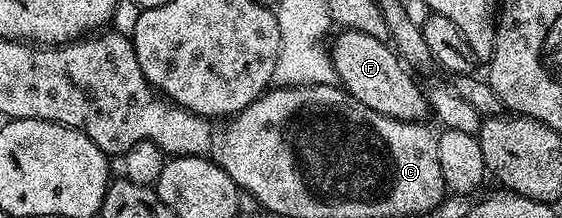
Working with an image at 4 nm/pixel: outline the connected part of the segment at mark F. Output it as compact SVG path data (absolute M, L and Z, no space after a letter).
M347 29L338 34L331 41L331 56L337 80L345 92L359 99L359 103L371 107L371 111L379 111L379 115L394 117L400 121L424 122L425 116L430 116L426 90L417 86L412 75L408 73L410 70L386 42L371 39L371 35L363 35L363 31Z

